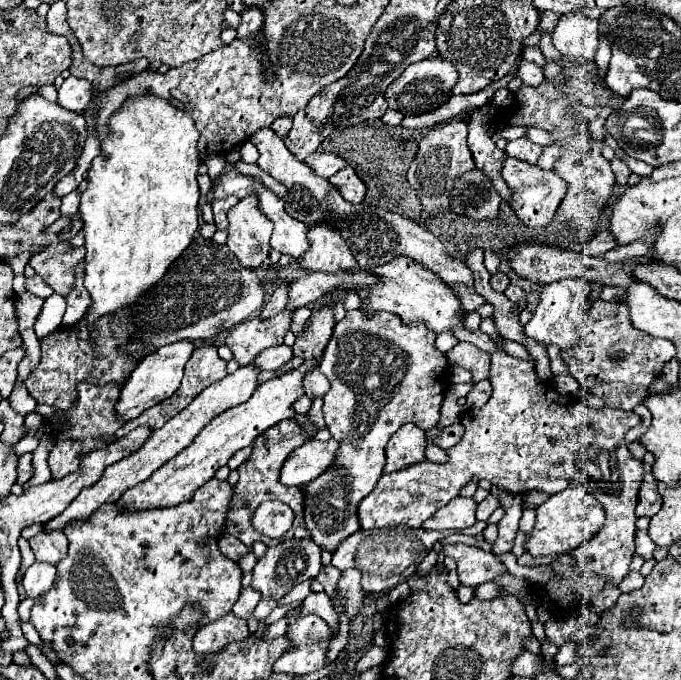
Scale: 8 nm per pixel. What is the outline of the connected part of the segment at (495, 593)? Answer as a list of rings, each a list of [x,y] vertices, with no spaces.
[[[490,581],[479,585],[475,590],[475,596],[481,600],[488,600],[501,596],[503,588],[495,581]]]

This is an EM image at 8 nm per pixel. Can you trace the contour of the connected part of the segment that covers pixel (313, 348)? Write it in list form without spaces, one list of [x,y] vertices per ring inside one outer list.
[[[335,287],[329,293],[323,295],[325,305],[317,311],[311,313],[311,317],[307,319],[303,331],[297,335],[297,341],[293,345],[293,355],[301,357],[301,359],[315,359],[321,361],[323,349],[327,347],[333,327],[335,327],[335,319],[333,319],[333,307],[337,303],[343,303],[347,295],[347,289],[343,287]]]

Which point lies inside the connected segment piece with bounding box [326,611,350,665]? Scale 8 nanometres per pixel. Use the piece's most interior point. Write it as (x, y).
(337, 644)

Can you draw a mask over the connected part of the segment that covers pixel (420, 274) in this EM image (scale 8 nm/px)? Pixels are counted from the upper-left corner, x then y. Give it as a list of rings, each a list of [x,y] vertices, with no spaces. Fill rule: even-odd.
[[[399,257],[387,265],[371,267],[367,271],[371,275],[377,275],[379,283],[375,283],[371,287],[355,289],[361,299],[361,309],[365,309],[369,313],[375,313],[375,311],[395,313],[403,319],[403,323],[413,323],[413,321],[421,319],[435,333],[451,331],[453,327],[459,327],[463,323],[463,319],[459,315],[461,313],[459,299],[455,297],[455,293],[449,289],[447,283],[443,283],[443,281],[439,281],[439,277],[431,275],[431,271],[419,267],[419,263],[415,263],[407,257]]]

